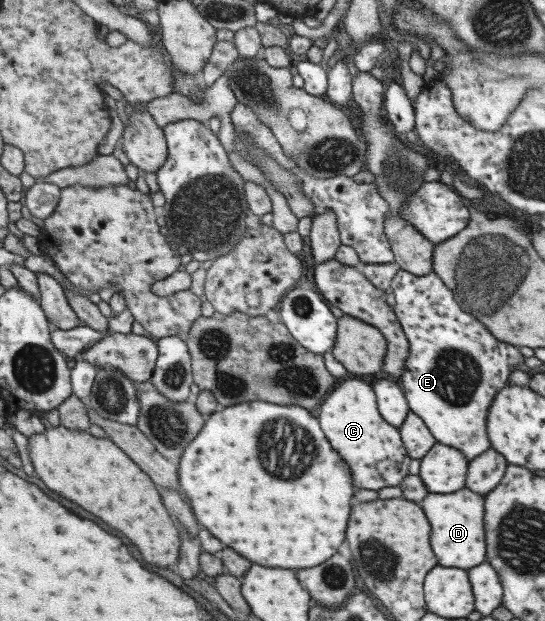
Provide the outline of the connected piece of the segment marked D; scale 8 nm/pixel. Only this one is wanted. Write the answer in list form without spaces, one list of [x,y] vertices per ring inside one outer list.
[[[468,488],[450,493],[427,493],[418,506],[425,512],[431,534],[429,544],[437,558],[439,566],[447,568],[460,568],[467,571],[486,560],[485,556],[485,531],[483,528],[483,498],[471,492]]]

